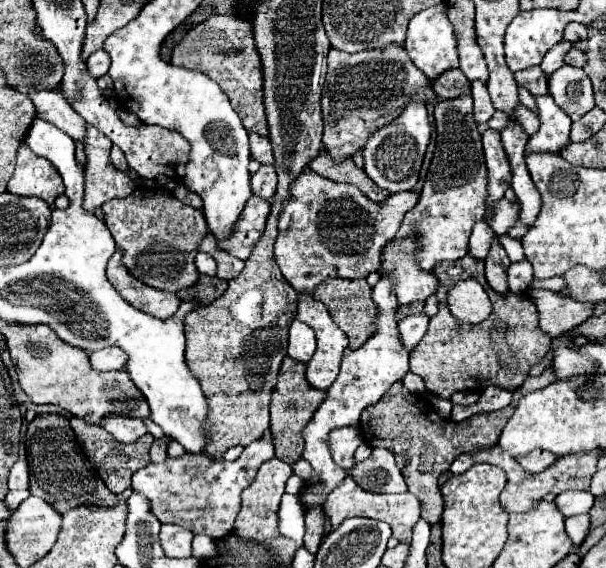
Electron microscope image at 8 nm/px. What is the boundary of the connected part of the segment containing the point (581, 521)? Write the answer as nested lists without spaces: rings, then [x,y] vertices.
[[[583,513],[583,515],[575,515],[575,517],[567,517],[565,527],[567,527],[567,533],[569,533],[571,541],[575,543],[575,547],[579,547],[581,541],[589,533],[589,515]]]

